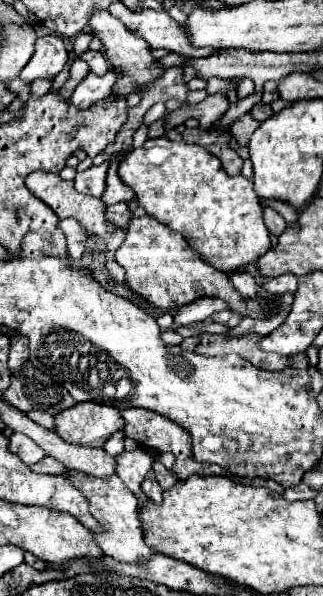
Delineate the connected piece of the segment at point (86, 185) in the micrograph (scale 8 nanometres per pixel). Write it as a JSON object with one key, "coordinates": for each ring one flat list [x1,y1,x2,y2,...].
{"coordinates":[[109,161,101,163,101,165,91,165,85,171,77,171,75,175,75,189,79,193,87,193,93,197,101,197,103,189,105,189,105,175,107,175,107,167]]}

